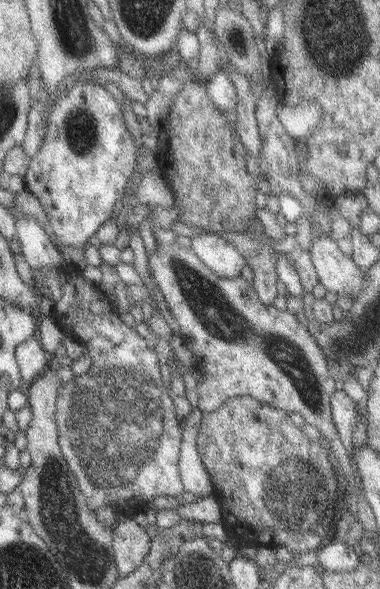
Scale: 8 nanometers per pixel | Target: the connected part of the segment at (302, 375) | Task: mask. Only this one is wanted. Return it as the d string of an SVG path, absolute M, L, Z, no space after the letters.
M176 241L172 245L158 243L158 249L149 257L148 270L154 284L159 286L159 290L165 296L171 316L179 324L179 335L183 345L197 359L195 367L201 372L201 380L196 387L199 396L198 407L207 414L217 410L227 399L247 396L270 404L273 408L301 414L308 424L319 431L320 440L329 450L329 456L335 458L335 469L339 470L349 482L347 492L354 493L356 481L351 462L339 439L330 407L330 398L337 391L336 382L329 374L329 366L319 344L307 331L305 324L302 325L297 320L296 314L262 304L253 285L243 276L222 279L213 274L191 248L190 250L181 248L176 245Z

